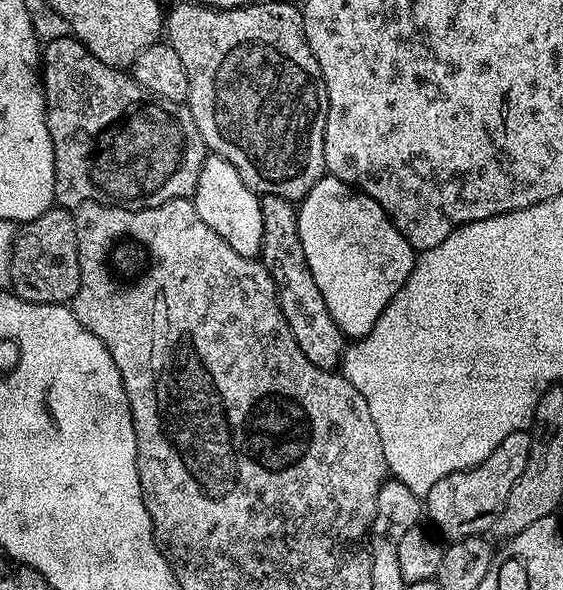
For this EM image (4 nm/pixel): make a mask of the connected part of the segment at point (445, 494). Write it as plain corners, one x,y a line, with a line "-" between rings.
531,432
506,435
506,439
502,439
499,447
482,463
446,475
446,479
438,479
426,498
426,517
436,524
435,532
441,538
448,537
449,542
487,534
495,526
498,515
502,515
502,507
506,507
510,487
514,487
518,475
526,471
531,446

